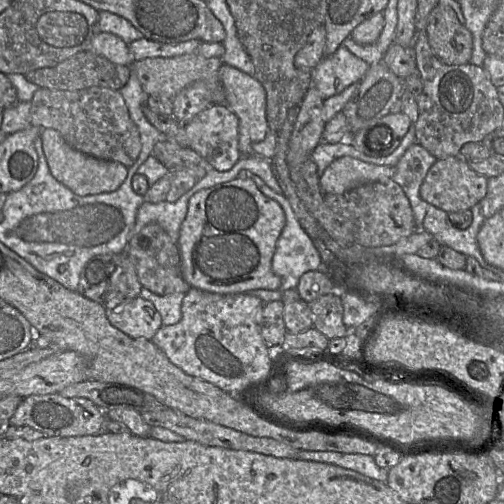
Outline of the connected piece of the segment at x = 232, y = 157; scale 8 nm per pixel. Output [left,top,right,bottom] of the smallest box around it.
[183,103,241,172]

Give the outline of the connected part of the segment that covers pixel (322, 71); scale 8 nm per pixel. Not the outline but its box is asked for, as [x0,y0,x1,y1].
[312,45,370,100]

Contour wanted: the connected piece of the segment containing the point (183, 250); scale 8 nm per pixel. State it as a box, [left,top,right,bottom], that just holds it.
[177,178,286,295]

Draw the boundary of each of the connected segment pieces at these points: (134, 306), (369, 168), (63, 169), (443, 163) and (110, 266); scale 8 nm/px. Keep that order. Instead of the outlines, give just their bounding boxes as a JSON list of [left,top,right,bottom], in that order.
[[106,296,162,340],[320,156,395,195],[39,129,128,196],[420,156,488,213],[76,255,115,303]]

